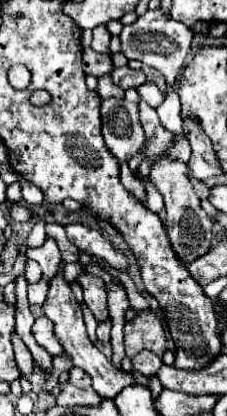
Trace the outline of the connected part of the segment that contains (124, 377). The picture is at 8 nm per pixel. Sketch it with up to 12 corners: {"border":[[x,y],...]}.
{"border":[[49,280],[43,312],[55,322],[65,352],[91,376],[95,392],[113,400],[135,384],[89,340],[71,284]]}

